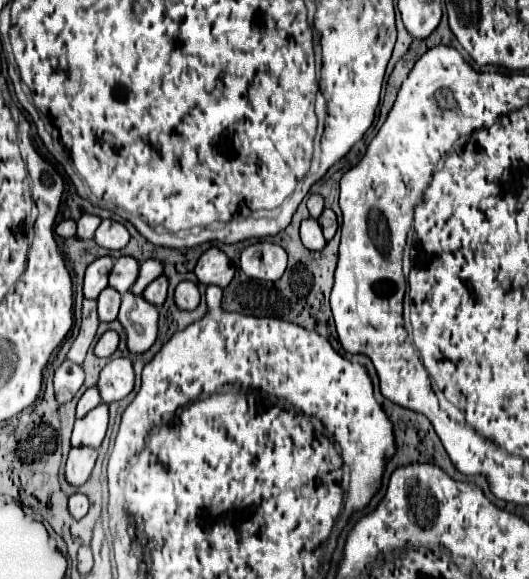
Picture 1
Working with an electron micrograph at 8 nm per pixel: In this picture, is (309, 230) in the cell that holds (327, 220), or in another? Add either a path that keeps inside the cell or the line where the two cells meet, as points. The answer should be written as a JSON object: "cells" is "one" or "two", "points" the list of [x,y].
{"cells":"two","points":[[318,220],[318,223],[320,224],[320,227],[323,231],[323,236],[326,238],[327,242]]}

